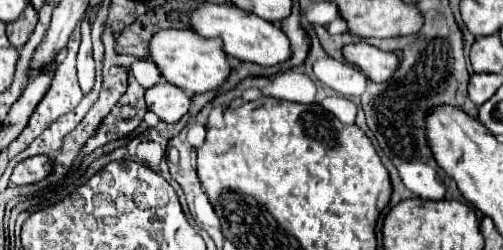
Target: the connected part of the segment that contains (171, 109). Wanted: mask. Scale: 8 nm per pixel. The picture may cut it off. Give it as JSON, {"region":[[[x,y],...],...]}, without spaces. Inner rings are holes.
{"region":[[[164,82],[146,90],[146,104],[148,110],[158,114],[164,122],[172,124],[178,122],[190,110],[192,100],[184,90],[176,88],[170,82]]]}

